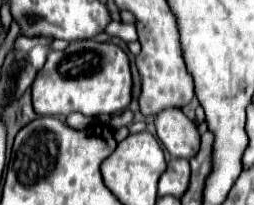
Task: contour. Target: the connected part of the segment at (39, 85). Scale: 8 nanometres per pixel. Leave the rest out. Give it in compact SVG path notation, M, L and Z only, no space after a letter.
M95 39L71 41L65 51L51 51L45 67L33 83L33 107L37 115L67 115L79 111L83 115L115 115L129 107L133 77L127 53L115 43L99 43Z

